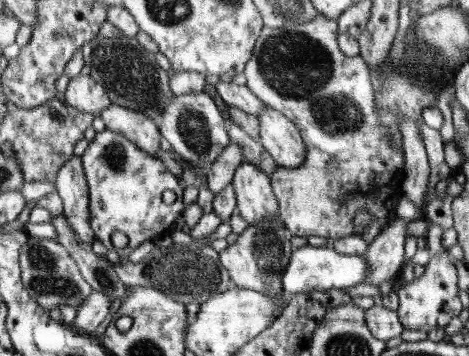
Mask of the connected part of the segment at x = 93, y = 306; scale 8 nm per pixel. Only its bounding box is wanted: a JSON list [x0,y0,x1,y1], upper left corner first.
[72,291,113,334]

